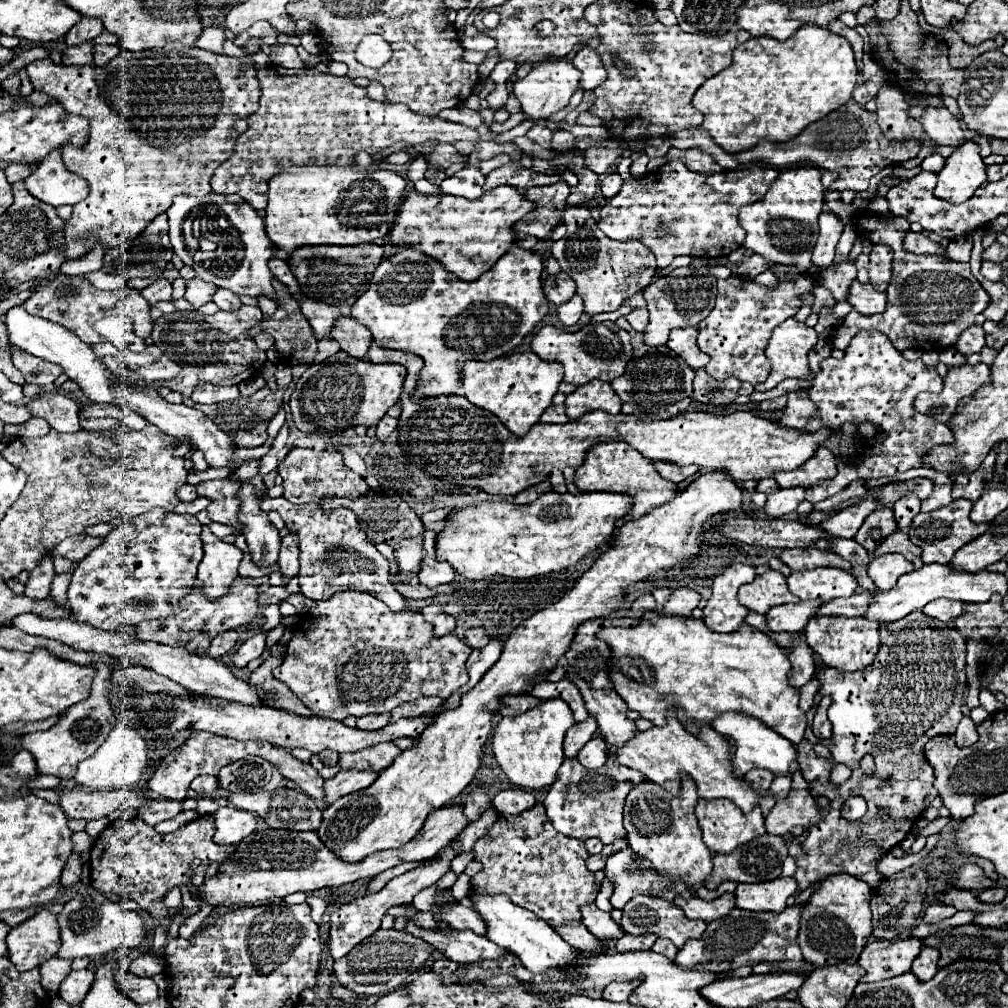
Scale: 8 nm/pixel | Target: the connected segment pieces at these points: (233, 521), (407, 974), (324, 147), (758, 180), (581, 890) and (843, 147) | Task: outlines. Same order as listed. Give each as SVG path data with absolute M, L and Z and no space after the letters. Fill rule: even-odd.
M230 478L210 480L210 482L202 482L202 484L196 486L198 496L204 496L204 498L210 500L210 506L206 508L208 518L212 522L232 526L238 534L242 534L242 522L238 520L240 486L242 486L240 482L230 480Z
M382 930L376 932L376 936L370 936L364 940L364 944L358 944L348 952L348 956L334 962L334 976L350 990L358 992L360 996L382 996L386 992L396 990L398 986L408 984L408 980L414 980L414 974L428 964L432 958L434 948L430 944L424 944L424 940L404 934L398 930Z
M255 68L260 80L260 108L248 118L248 130L240 134L230 160L214 172L212 190L218 194L238 194L252 202L256 210L266 208L268 180L290 166L352 166L360 150L376 154L396 140L416 146L426 140L452 144L478 138L478 132L464 124L420 116L404 104L376 102L366 96L364 88L354 86L348 76L338 78L315 68Z
M670 160L656 172L648 172L642 178L624 180L620 194L600 208L596 224L614 240L644 240L644 246L654 252L658 268L668 268L676 256L728 256L744 242L744 230L738 224L738 210L760 200L776 176L778 170L764 170L758 166L708 176L690 172L682 160ZM660 222L668 224L672 232L656 238L656 228Z
M542 802L516 816L498 816L488 832L476 840L472 854L482 864L482 870L472 876L476 890L506 894L514 904L534 912L554 928L568 920L580 920L580 906L596 900L598 892L594 874L586 868L590 854L584 842L556 832Z
M848 102L842 108L828 114L826 118L810 124L796 138L792 138L788 142L780 142L780 144L760 140L756 144L756 148L740 152L740 154L736 154L736 158L740 164L748 164L748 162L772 162L774 166L814 164L822 172L836 170L840 174L836 180L838 192L842 192L842 190L862 192L868 188L868 180L874 174L878 174L884 166L916 158L918 152L920 152L920 140L904 138L900 142L900 140L892 140L892 138L884 136L878 122L876 122L874 112L868 112L854 102L852 104Z

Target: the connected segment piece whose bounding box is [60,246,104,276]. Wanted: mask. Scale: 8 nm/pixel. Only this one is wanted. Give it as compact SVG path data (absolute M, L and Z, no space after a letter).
M96 246L88 256L80 258L80 260L70 260L64 262L60 272L68 276L76 276L76 274L86 274L86 272L94 272L102 268L102 256L104 256L104 248Z

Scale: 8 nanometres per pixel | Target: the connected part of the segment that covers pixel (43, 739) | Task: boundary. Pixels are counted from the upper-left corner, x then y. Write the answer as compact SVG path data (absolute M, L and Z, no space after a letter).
M102 662L94 664L94 666L96 666L98 674L94 678L92 692L84 702L68 708L68 712L64 712L60 722L54 724L50 730L24 734L22 744L36 758L36 766L38 766L40 774L52 774L52 776L62 778L62 780L72 778L76 774L76 766L82 760L90 758L100 748L100 744L106 740L108 732L112 730L114 716L112 716L112 708L110 708L108 698L106 698L108 690L112 688L112 684L110 684L112 668L108 664L102 664Z

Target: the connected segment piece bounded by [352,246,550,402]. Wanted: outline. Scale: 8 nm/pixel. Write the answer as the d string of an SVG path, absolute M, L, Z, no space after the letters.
M512 246L488 272L470 284L456 280L456 276L436 268L430 260L428 272L432 272L432 280L416 300L392 304L372 284L352 306L352 316L366 324L380 346L412 352L424 360L424 388L414 390L414 402L430 396L450 396L460 392L460 374L466 360L494 360L512 354L550 312L542 292L542 270L542 256L520 246Z

